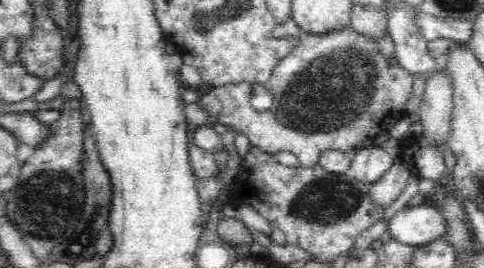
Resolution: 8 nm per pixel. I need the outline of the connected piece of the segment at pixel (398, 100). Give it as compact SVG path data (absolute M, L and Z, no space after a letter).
M290 18L283 25L275 25L273 30L274 38L288 38L292 36L297 38L298 44L296 44L292 50L289 50L286 56L282 57L282 60L278 61L274 68L270 79L265 83L265 86L270 90L273 97L273 106L268 108L265 112L258 112L250 105L250 85L248 83L242 84L226 84L225 86L214 87L213 94L220 100L221 110L217 117L217 122L226 126L234 126L238 128L242 134L246 135L250 140L252 146L261 149L265 154L269 154L272 157L276 157L280 152L290 152L298 158L298 165L301 167L313 167L319 164L319 158L324 152L330 152L336 150L338 152L347 153L353 149L357 149L363 145L367 139L373 139L375 137L388 134L391 123L395 123L407 116L404 111L404 107L408 102L408 98L413 90L413 77L410 73L406 73L398 65L398 62L394 60L393 65L388 65L386 57L380 53L379 44L374 41L354 32L352 27L343 28L342 30L335 30L323 35L310 35Z

